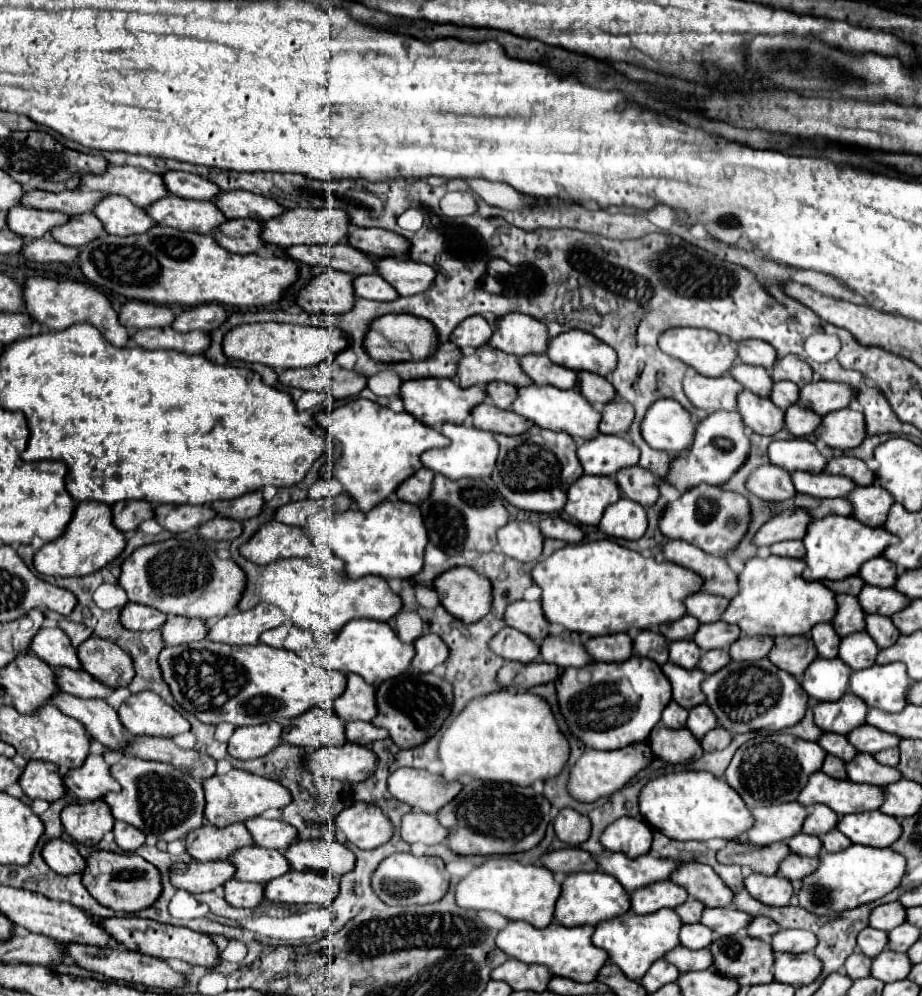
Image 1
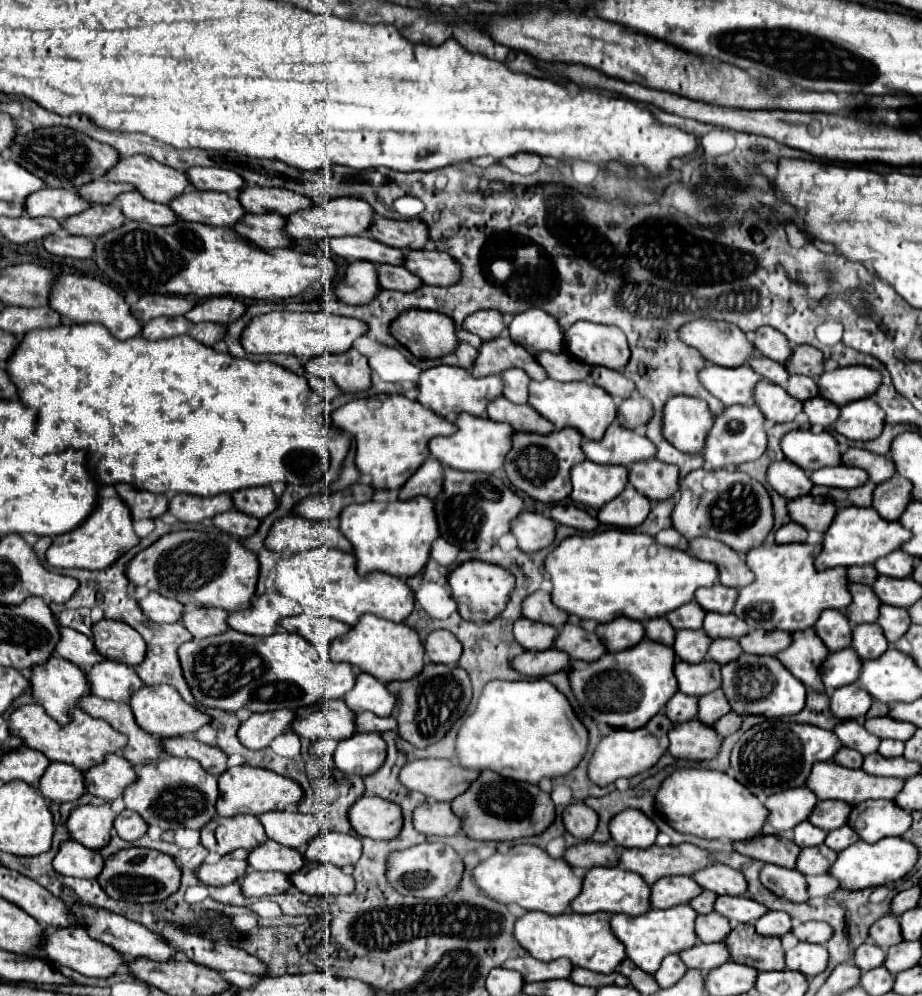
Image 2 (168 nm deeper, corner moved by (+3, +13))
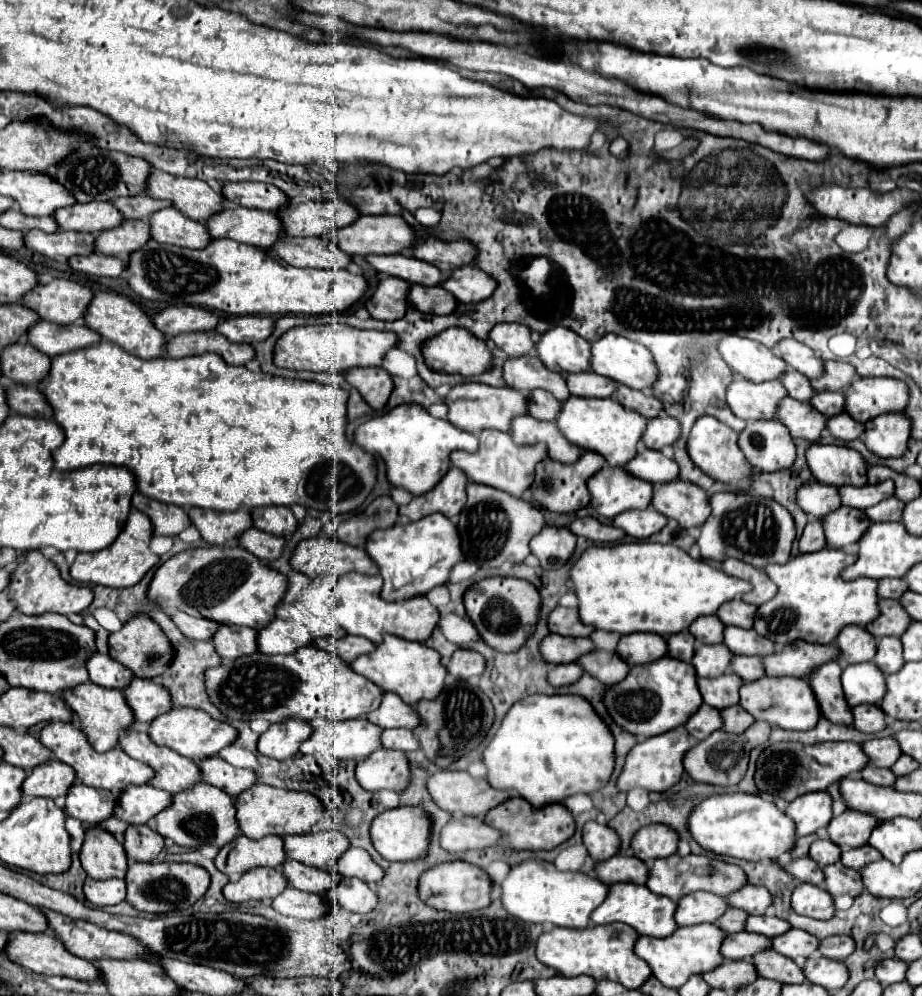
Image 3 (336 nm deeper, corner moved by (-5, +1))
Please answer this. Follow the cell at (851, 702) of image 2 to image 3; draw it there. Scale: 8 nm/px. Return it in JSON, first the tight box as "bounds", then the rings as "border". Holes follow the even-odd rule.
{"bounds":[851,704,887,734],"border":[[[861,704],[851,708],[853,712],[853,728],[865,732],[865,734],[875,734],[881,732],[887,726],[887,716],[879,706],[869,706]]]}

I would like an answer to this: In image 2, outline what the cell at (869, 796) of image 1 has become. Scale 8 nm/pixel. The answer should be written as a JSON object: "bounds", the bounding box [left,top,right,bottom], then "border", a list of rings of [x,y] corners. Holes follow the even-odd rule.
{"bounds":[807,762,905,804],"border":[[[819,762],[817,766],[813,766],[813,772],[809,776],[807,786],[817,794],[819,800],[843,800],[849,804],[861,804],[865,800],[877,800],[877,798],[885,798],[885,800],[893,800],[905,786],[905,780],[901,778],[877,778],[877,776],[869,776],[863,770],[851,770],[845,766],[837,766],[837,762]]]}

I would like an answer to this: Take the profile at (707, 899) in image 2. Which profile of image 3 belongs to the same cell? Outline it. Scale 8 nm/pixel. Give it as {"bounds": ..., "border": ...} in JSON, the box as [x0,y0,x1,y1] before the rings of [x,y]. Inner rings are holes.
{"bounds":[717,908,747,934],"border":[[[729,908],[729,910],[725,910],[725,914],[717,920],[717,926],[719,926],[723,932],[727,932],[727,934],[731,934],[731,932],[741,932],[741,930],[743,930],[743,924],[745,924],[745,918],[747,918],[745,910]]]}

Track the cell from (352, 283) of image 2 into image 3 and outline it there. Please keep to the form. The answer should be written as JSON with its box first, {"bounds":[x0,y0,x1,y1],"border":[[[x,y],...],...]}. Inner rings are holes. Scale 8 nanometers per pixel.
{"bounds":[365,276,409,322],"border":[[[383,276],[373,296],[365,302],[365,308],[375,320],[385,320],[385,322],[399,320],[409,306],[407,292],[409,292],[409,282],[401,282],[401,278],[393,276]]]}

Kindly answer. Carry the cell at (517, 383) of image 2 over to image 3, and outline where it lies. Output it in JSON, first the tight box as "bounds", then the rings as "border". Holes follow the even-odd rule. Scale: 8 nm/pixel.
{"bounds":[527,390,561,420],"border":[[[531,390],[529,392],[529,408],[527,412],[537,420],[555,420],[557,412],[561,410],[561,402],[545,390]]]}

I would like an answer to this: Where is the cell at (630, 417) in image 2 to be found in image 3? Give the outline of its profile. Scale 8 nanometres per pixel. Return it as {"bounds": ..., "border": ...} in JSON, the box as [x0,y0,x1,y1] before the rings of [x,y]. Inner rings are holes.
{"bounds":[641,414,681,450],"border":[[[659,414],[657,418],[647,422],[647,428],[645,428],[641,440],[643,440],[643,444],[647,448],[659,450],[665,444],[673,444],[679,438],[679,434],[681,434],[679,422],[675,418],[671,418],[671,416]]]}

